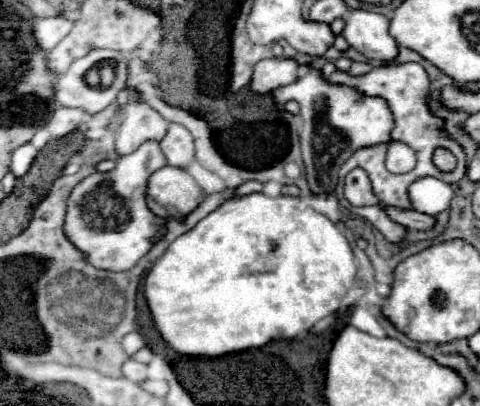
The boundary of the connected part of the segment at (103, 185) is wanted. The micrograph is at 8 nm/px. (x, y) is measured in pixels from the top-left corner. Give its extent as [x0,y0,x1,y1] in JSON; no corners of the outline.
[64,142,166,272]

